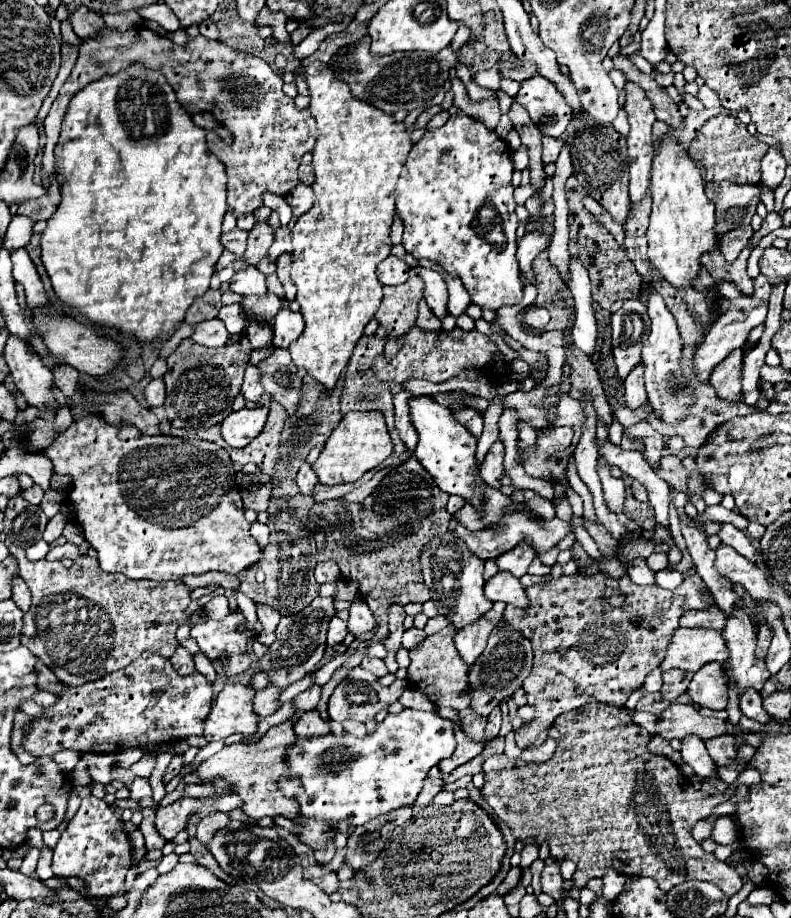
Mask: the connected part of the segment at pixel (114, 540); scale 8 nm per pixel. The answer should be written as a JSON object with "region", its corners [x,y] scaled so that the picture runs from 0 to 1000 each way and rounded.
{"region":[[[109,452],[101,454],[96,459],[91,459],[91,463],[83,469],[76,469],[73,476],[51,491],[53,496],[58,496],[66,507],[68,507],[68,515],[78,517],[86,515],[94,520],[91,524],[91,533],[86,537],[86,548],[94,554],[94,568],[106,576],[106,585],[109,589],[124,600],[124,611],[129,622],[142,622],[142,624],[154,624],[164,631],[192,631],[192,633],[215,633],[215,631],[228,631],[230,626],[253,626],[260,622],[283,622],[283,624],[301,624],[311,618],[316,618],[319,613],[329,611],[329,596],[321,589],[321,585],[316,583],[316,570],[308,563],[308,550],[306,544],[301,539],[298,526],[296,526],[296,509],[291,502],[291,496],[286,489],[263,483],[263,480],[235,480],[230,476],[207,476],[207,474],[195,474],[187,476],[182,472],[177,472],[172,465],[144,465],[139,461],[134,461],[126,452]]]}

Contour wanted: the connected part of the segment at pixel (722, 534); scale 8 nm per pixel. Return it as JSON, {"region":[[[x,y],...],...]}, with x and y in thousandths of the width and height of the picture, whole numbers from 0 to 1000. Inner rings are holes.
{"region":[[[910,570],[908,585],[913,587],[913,592],[928,596],[928,598],[930,598],[936,605],[941,605],[946,611],[951,611],[951,613],[956,611],[956,607],[953,607],[956,598],[951,596],[948,587],[943,585],[943,581],[938,581],[936,576],[930,576],[928,572],[923,572],[923,570]]]}

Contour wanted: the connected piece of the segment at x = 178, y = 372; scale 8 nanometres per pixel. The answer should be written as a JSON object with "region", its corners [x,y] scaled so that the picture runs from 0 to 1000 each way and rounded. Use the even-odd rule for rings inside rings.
{"region":[[[311,363],[291,367],[291,374],[263,380],[243,369],[233,369],[225,380],[212,389],[212,404],[207,408],[210,437],[207,446],[220,465],[263,467],[276,463],[293,450],[293,437],[303,428],[308,402],[314,398],[319,378]]]}

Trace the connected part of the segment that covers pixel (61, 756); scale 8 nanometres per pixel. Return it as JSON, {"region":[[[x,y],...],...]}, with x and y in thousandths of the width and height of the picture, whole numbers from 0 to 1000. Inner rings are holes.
{"region":[[[86,816],[86,818],[76,818],[76,820],[71,820],[66,827],[73,831],[73,836],[78,836],[78,842],[81,842],[81,844],[86,844],[86,842],[94,838],[94,833],[99,831],[101,820],[99,820],[99,818]]]}

